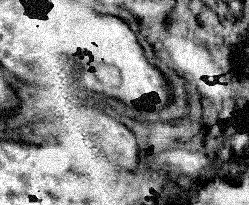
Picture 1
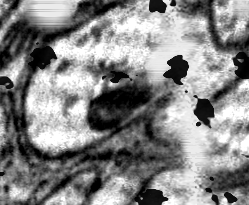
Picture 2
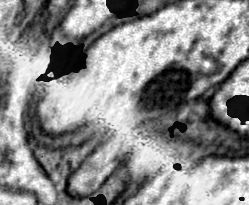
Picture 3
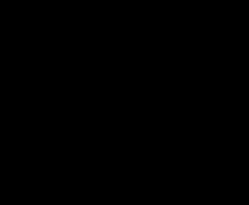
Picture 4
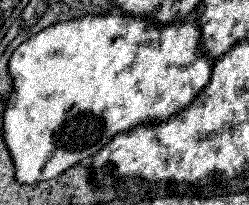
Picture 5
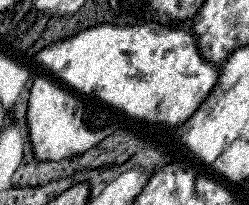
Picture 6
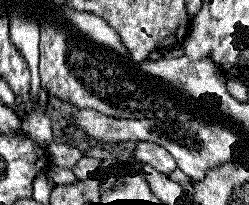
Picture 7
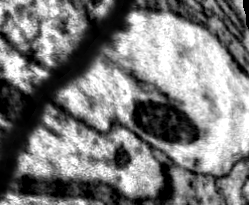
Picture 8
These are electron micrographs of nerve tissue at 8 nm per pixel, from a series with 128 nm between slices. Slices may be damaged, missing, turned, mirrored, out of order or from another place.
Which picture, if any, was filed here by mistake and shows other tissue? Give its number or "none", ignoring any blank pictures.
7

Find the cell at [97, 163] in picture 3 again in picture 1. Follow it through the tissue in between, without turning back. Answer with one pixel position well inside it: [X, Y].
[120, 144]

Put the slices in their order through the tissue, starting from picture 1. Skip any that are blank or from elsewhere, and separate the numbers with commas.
1, 3, 2, 6, 5, 8

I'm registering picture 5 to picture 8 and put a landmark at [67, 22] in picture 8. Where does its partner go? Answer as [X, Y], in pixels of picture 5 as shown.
[210, 4]

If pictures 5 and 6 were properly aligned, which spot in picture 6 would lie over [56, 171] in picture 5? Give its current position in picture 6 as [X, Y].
[65, 156]

